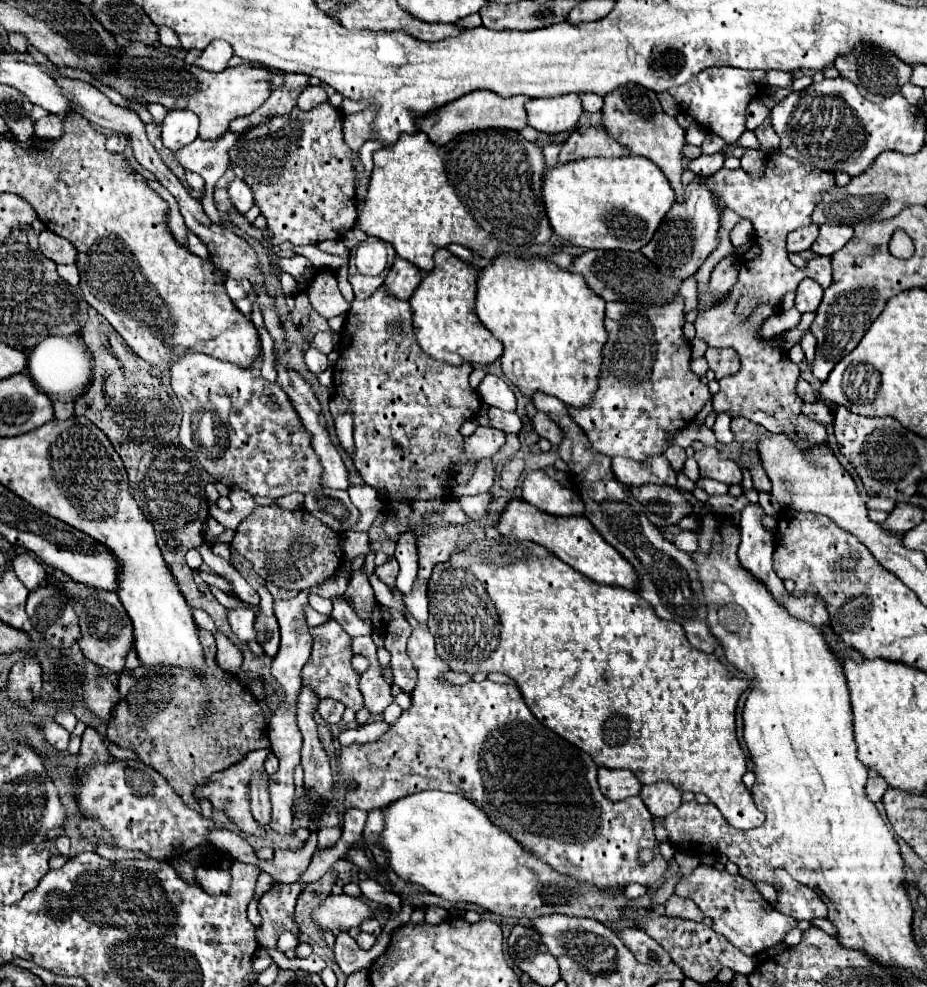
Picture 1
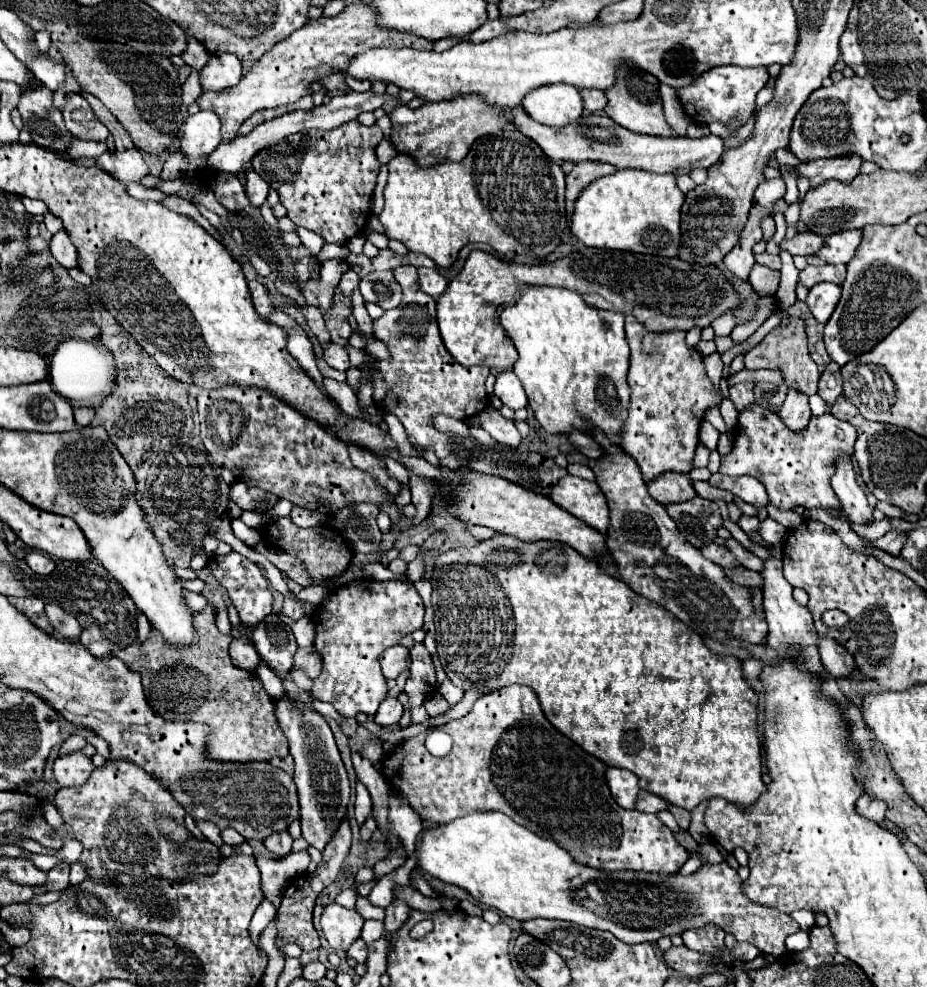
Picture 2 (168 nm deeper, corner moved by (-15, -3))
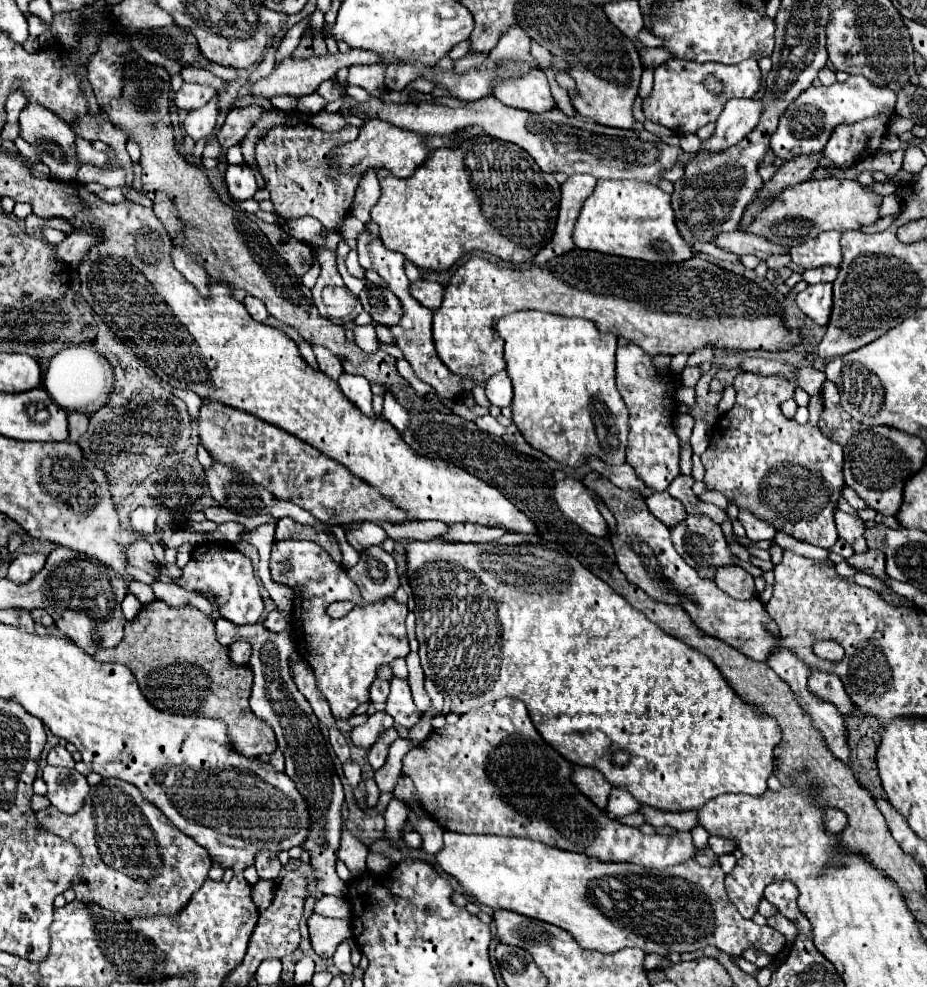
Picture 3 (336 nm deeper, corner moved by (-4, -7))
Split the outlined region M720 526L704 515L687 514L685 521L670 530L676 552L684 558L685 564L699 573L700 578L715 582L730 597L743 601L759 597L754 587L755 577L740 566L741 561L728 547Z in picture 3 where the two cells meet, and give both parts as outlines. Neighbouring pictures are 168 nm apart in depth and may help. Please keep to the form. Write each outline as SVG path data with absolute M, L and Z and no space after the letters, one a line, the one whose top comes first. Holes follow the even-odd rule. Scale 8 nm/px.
M687 514L685 521L670 530L674 548L680 557L684 558L685 564L694 568L700 578L713 582L715 582L717 569L741 565L740 559L728 547L720 526L704 515Z
M741 566L721 567L716 571L715 585L734 599L748 601L759 597L754 578Z

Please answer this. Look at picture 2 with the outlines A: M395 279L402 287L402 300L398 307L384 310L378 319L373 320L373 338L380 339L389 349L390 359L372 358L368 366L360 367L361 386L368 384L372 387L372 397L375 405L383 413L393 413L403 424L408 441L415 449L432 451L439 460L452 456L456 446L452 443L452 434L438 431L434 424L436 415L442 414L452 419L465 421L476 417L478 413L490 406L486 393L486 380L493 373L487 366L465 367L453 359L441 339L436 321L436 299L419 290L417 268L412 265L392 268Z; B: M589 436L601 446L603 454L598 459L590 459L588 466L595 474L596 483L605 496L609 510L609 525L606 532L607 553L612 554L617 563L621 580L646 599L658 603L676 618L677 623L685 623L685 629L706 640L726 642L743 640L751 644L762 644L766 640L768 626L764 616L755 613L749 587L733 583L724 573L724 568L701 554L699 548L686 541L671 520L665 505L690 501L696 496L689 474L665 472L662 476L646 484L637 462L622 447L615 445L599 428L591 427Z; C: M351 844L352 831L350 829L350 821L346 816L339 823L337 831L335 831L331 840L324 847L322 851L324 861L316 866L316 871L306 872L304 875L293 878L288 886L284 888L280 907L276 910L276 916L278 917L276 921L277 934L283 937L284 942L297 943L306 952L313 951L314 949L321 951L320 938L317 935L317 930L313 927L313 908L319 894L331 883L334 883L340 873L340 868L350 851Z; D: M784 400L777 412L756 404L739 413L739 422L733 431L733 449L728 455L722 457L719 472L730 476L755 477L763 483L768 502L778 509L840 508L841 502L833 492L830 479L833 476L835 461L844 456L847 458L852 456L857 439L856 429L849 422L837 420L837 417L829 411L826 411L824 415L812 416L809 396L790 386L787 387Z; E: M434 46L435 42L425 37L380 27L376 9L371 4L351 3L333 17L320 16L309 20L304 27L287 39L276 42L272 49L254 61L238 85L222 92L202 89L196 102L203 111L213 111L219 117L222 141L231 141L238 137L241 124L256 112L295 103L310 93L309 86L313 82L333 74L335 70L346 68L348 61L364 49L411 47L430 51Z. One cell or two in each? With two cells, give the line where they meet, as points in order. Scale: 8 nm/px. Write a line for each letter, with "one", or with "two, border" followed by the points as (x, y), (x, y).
A: one
B: two, border (647, 484), (647, 491), (663, 506)
C: one
D: two, border (776, 412), (780, 420), (790, 430), (794, 431), (804, 428), (812, 416)
E: one

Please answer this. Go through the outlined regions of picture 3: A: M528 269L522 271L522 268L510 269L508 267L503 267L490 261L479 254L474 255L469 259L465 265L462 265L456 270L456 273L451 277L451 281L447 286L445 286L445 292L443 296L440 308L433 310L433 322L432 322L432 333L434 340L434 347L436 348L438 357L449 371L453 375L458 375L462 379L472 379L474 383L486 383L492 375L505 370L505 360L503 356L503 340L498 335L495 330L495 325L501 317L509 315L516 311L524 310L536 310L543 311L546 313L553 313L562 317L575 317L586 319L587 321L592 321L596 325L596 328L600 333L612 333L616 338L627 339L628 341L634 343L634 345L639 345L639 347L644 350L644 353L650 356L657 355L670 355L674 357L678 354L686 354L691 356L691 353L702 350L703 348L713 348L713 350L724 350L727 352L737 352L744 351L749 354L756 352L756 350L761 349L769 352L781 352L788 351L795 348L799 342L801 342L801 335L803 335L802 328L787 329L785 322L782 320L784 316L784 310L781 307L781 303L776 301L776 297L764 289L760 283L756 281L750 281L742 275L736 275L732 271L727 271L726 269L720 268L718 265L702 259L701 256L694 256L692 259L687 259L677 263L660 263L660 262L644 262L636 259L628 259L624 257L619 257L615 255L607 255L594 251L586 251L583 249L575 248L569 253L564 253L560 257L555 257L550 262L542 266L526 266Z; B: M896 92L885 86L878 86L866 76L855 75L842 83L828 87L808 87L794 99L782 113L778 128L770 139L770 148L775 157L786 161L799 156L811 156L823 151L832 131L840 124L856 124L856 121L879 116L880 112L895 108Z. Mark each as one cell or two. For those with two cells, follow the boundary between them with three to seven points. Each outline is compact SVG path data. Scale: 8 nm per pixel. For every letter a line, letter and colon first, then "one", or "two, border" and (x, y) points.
A: one
B: one

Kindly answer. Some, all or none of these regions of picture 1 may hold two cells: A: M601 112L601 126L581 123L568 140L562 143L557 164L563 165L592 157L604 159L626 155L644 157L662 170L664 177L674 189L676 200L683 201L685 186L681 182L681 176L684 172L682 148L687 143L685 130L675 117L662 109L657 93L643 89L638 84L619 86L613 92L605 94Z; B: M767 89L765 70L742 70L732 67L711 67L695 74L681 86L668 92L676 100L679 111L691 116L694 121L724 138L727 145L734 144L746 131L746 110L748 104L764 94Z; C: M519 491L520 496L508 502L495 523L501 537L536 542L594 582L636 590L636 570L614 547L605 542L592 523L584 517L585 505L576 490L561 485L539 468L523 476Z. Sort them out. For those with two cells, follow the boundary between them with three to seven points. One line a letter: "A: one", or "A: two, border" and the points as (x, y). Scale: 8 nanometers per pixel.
A: two, border (600, 126), (623, 144), (631, 154)
B: one
C: two, border (520, 497), (537, 508), (553, 515), (582, 515)

